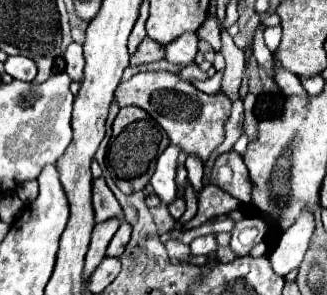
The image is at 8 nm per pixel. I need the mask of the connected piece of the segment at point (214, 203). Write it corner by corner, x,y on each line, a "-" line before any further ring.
207,184
203,188
203,192
199,194
199,212
191,222
185,224
185,228
201,226
213,216
223,216
233,210
239,210
239,206
241,206
241,202
237,198
231,198
231,196
223,194
223,190
219,190
217,186

